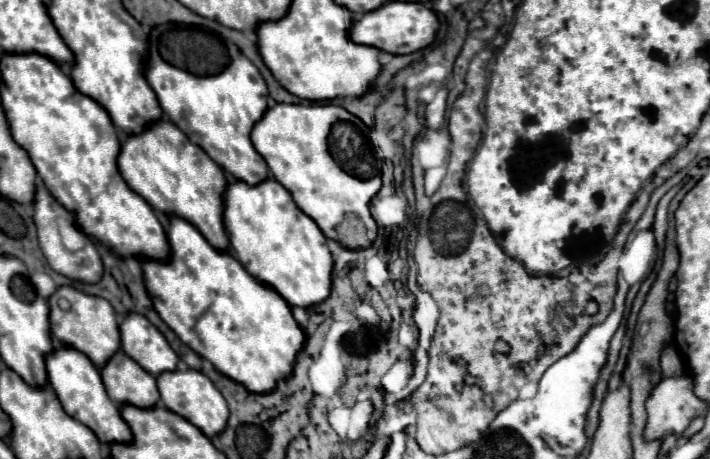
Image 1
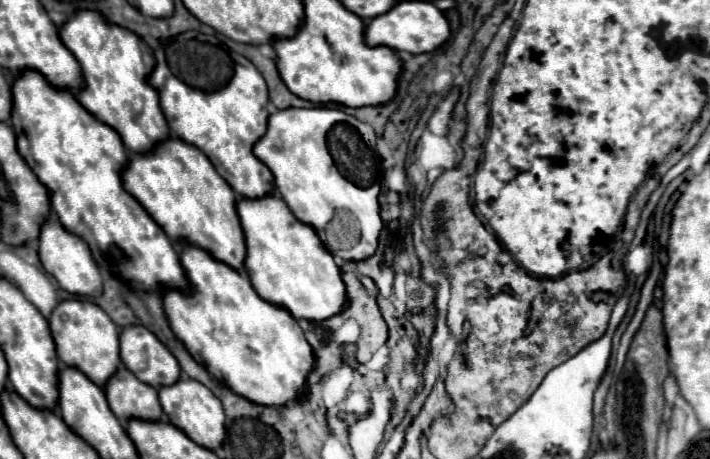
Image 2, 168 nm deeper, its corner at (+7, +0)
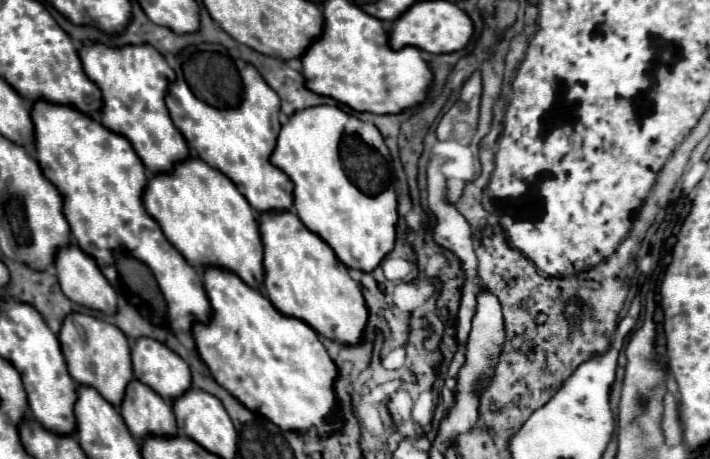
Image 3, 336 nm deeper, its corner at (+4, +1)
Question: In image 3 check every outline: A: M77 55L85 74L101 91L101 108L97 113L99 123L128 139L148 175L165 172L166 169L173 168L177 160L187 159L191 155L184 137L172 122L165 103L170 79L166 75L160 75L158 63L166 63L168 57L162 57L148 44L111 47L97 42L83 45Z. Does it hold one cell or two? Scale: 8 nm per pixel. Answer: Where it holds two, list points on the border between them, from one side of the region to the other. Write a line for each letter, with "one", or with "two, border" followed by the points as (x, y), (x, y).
A: one

